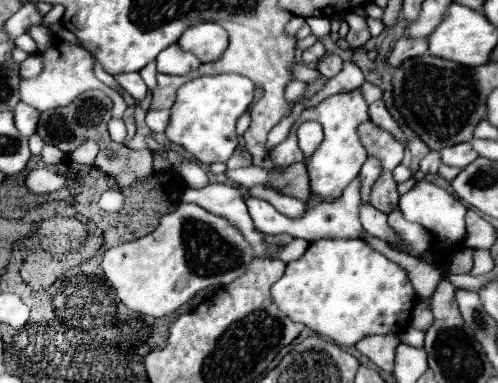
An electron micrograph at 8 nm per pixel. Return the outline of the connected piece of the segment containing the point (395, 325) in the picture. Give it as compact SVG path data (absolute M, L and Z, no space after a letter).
M324 239L314 241L304 257L288 263L286 273L272 285L272 299L292 321L304 323L322 337L350 347L366 335L398 333L404 329L408 309L414 307L414 287L404 267L374 251L364 239Z

